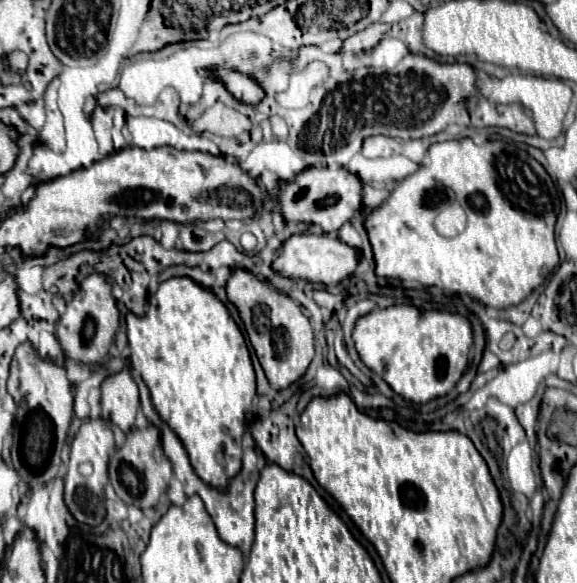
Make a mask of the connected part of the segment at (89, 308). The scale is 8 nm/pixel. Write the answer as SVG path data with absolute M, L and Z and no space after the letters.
M91 273L81 281L79 291L67 305L67 311L59 319L55 335L63 347L65 357L71 357L85 365L97 365L107 357L109 345L117 329L119 329L119 309L111 293L111 281L103 273Z

